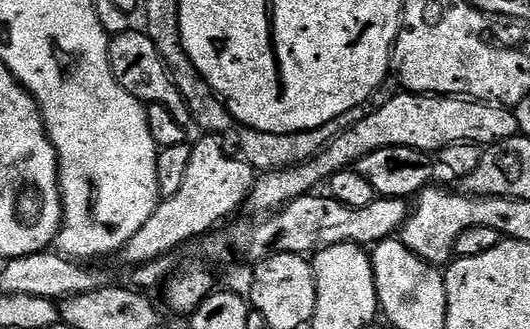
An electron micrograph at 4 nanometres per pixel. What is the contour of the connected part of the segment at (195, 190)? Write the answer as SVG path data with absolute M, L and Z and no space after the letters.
M206 135L201 139L203 141L193 142L188 171L184 174L184 183L180 186L180 191L176 191L176 195L159 200L152 215L148 215L148 223L144 223L144 227L140 227L140 231L136 231L136 235L132 235L132 239L128 239L126 246L120 250L120 258L122 257L123 263L130 265L129 267L137 267L152 259L177 254L176 251L181 245L186 245L197 237L205 238L205 233L213 225L220 224L225 217L232 216L241 205L247 204L250 190L254 188L256 170L241 157L227 153L218 138Z

